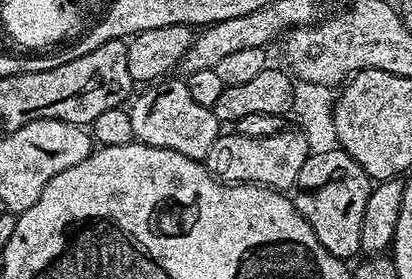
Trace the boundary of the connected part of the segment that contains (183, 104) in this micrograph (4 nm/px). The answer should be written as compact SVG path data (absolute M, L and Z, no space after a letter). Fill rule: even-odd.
M172 78L155 81L133 96L128 110L132 117L134 138L156 149L172 149L176 153L184 153L184 157L205 160L208 149L212 149L212 141L216 141L220 134L218 118L211 108L199 105L189 95L185 81Z

